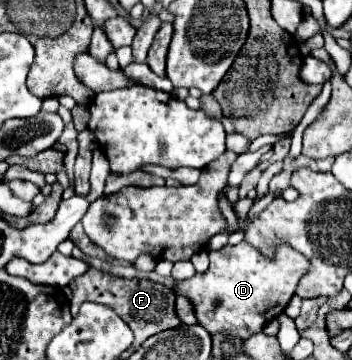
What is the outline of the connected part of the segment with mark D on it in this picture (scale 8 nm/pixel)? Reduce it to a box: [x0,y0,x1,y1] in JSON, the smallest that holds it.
[176,241,310,337]

